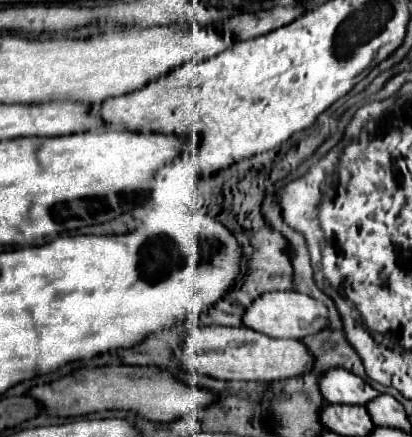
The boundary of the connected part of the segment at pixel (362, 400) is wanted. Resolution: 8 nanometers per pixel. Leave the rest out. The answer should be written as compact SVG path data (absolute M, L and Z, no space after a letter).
M329 368L319 380L319 390L323 392L323 398L329 404L337 402L337 404L363 406L375 396L379 396L377 390L373 390L367 382L347 372L345 368Z

